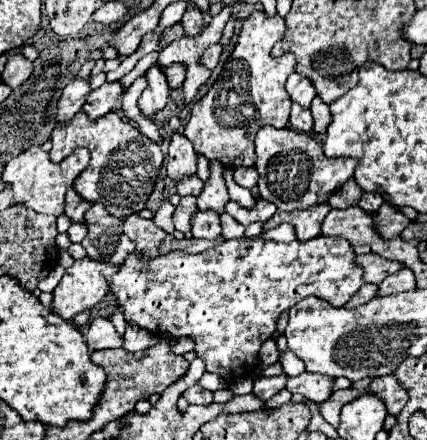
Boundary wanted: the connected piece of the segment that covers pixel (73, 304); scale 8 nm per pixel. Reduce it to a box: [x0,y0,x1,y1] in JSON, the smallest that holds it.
[52,256,118,320]

